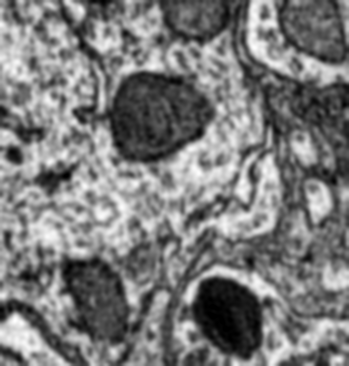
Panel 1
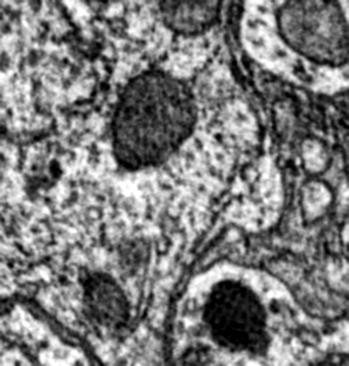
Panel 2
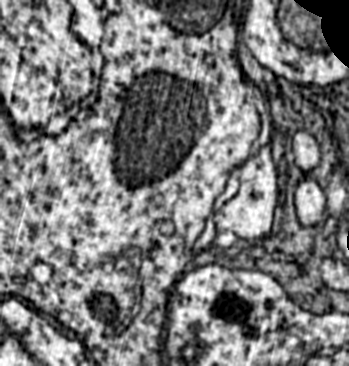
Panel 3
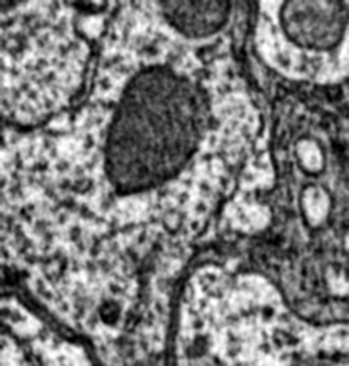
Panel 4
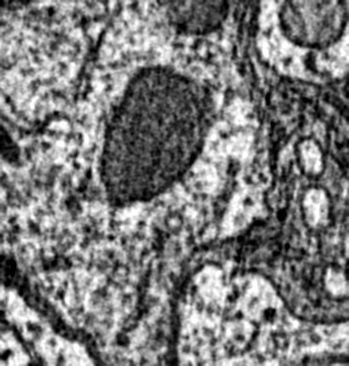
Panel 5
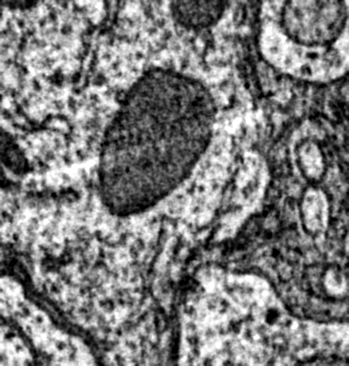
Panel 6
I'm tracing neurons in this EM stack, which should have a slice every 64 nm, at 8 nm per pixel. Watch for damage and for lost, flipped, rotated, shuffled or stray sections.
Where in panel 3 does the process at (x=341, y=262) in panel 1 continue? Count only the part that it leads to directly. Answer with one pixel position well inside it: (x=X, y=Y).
(x=336, y=276)

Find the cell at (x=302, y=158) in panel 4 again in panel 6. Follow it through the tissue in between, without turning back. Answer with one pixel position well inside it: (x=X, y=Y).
(x=311, y=158)

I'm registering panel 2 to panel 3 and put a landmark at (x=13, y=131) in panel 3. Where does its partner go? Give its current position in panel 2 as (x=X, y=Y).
(x=5, y=136)

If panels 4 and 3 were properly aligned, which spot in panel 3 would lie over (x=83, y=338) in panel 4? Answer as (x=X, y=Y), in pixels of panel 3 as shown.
(x=79, y=333)

